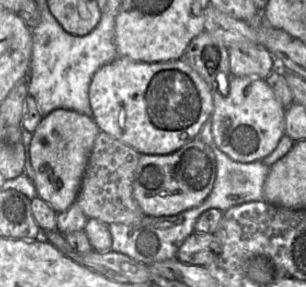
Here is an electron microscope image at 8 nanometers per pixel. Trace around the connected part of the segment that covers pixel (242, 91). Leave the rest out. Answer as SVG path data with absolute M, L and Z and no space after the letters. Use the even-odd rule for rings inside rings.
M231 76L227 95L213 92L212 137L217 147L231 159L250 163L262 160L285 134L286 108L276 98L266 79Z

